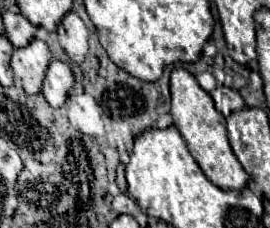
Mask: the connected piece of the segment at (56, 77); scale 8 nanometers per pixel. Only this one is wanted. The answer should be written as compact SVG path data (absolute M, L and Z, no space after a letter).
M50 61L50 67L46 71L46 79L42 85L42 95L50 103L50 107L62 107L70 95L70 89L74 85L74 75L70 67L62 61Z

